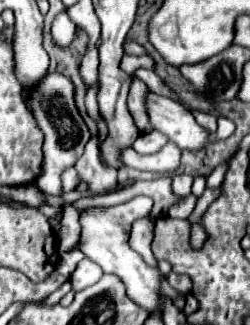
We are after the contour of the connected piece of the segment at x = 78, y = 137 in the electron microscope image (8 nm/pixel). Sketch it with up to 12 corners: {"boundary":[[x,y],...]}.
{"boundary":[[48,72],[24,98],[44,134],[36,186],[62,196],[62,172],[90,130],[74,84]]}

